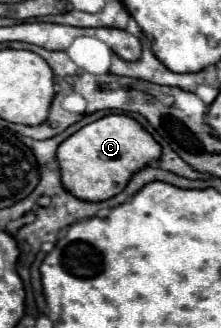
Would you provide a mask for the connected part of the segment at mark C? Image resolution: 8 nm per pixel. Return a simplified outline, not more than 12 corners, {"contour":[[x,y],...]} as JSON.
{"contour":[[108,114],[64,140],[68,192],[120,194],[162,146],[140,122]]}

